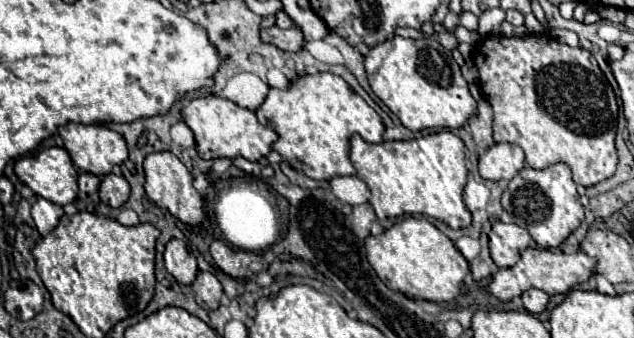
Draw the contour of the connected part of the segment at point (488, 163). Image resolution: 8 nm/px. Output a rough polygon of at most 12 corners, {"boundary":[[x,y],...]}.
{"boundary":[[495,143],[479,157],[479,175],[511,181],[523,167],[523,149]]}

